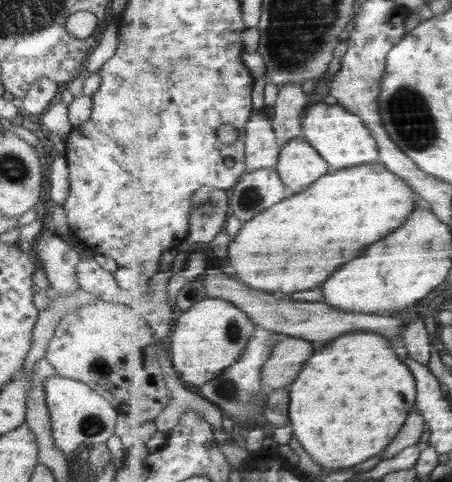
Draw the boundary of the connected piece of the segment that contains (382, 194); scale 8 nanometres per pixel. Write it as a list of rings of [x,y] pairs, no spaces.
[[[366,163],[330,172],[308,190],[289,196],[288,200],[283,200],[276,208],[270,208],[268,212],[256,216],[256,220],[250,220],[244,230],[230,242],[229,270],[256,290],[280,295],[288,296],[302,290],[318,288],[344,264],[365,254],[370,244],[403,227],[421,203],[422,196],[403,176],[392,172],[384,163]]]

